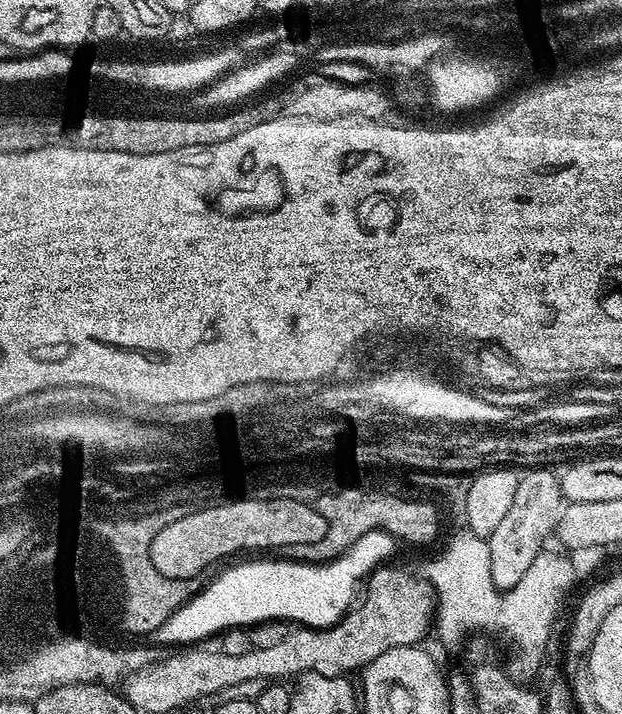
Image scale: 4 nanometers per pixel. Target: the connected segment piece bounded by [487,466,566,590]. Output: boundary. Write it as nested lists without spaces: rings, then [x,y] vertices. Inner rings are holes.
[[[548,466],[535,467],[530,469],[528,473],[525,471],[521,475],[518,491],[514,494],[514,503],[510,506],[506,518],[502,518],[498,530],[494,530],[494,534],[487,537],[489,548],[492,551],[490,565],[493,570],[493,580],[500,590],[509,590],[522,580],[526,570],[529,570],[530,566],[533,565],[534,558],[538,558],[540,552],[545,551],[547,544],[544,543],[547,542],[548,535],[551,537],[555,533],[556,526],[560,523],[560,516],[566,507],[559,475]]]

